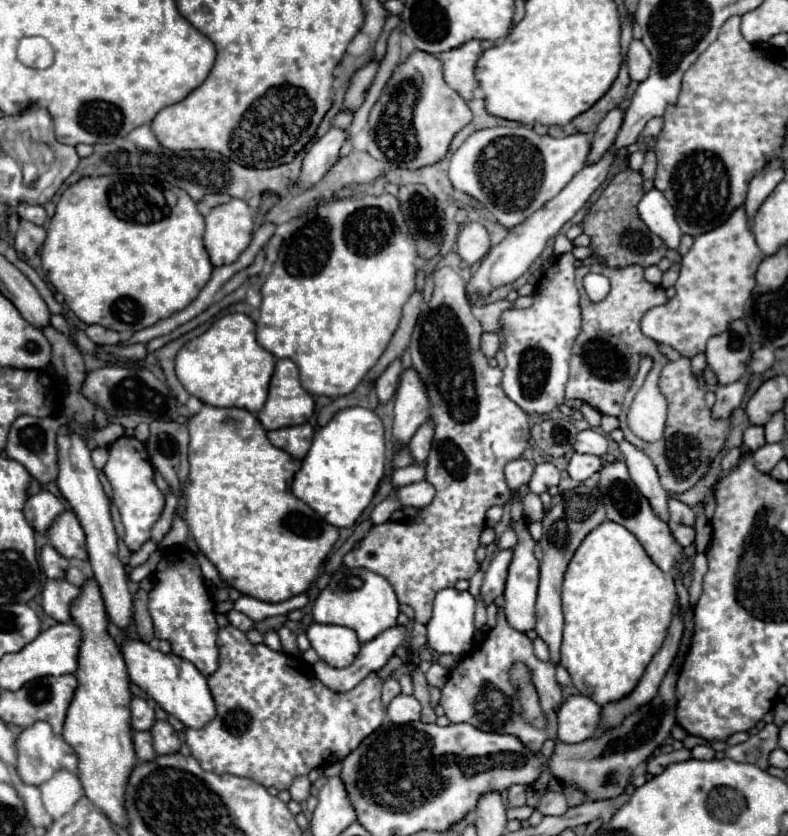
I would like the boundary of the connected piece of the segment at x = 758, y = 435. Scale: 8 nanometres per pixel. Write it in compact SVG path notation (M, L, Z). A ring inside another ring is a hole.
M749 426L743 434L743 444L755 452L757 448L761 448L765 444L765 436L763 436L763 428L761 426Z

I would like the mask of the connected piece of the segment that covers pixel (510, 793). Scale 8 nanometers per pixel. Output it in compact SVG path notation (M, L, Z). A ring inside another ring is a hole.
M511 786L507 790L507 802L509 802L509 808L521 808L525 806L525 796L527 796L527 788L525 786Z

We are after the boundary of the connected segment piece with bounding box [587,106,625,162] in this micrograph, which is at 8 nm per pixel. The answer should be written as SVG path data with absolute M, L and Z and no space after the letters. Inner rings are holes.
M615 108L615 110L609 110L607 116L603 118L603 122L599 124L595 136L593 136L593 142L591 142L591 152L589 152L589 160L587 162L595 162L603 156L603 152L613 144L621 124L623 124L623 116L625 116L625 110L623 108Z

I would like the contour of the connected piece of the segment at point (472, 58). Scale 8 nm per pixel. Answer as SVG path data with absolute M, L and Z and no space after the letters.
M469 40L463 46L457 46L449 52L441 52L439 60L443 62L445 82L465 100L473 98L473 90L477 88L475 80L475 62L481 56L483 48L479 40Z

